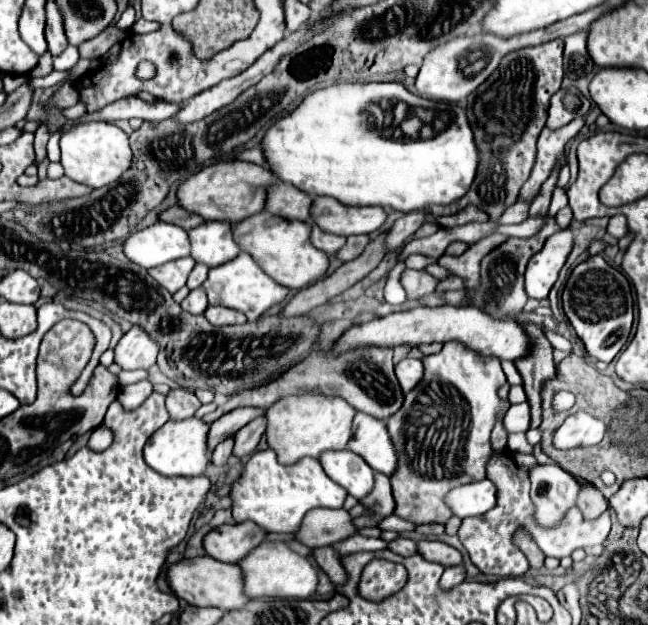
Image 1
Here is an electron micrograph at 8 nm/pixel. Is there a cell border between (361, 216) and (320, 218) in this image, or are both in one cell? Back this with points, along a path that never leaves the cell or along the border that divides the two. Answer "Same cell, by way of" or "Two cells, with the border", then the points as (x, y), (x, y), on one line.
Same cell, by way of (340, 218)

